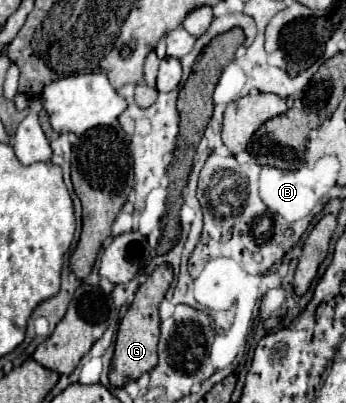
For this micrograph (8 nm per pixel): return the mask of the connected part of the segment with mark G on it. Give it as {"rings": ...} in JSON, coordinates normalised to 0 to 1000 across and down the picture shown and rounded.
{"rings":[[[465,655],[442,670],[442,680],[402,710],[384,754],[373,759],[367,779],[350,789],[332,873],[315,913],[315,948],[321,958],[355,958],[373,943],[396,943],[408,928],[436,923],[454,903],[454,849],[460,849],[460,779],[454,759],[471,744],[488,705],[500,695],[500,670],[483,655]]]}

